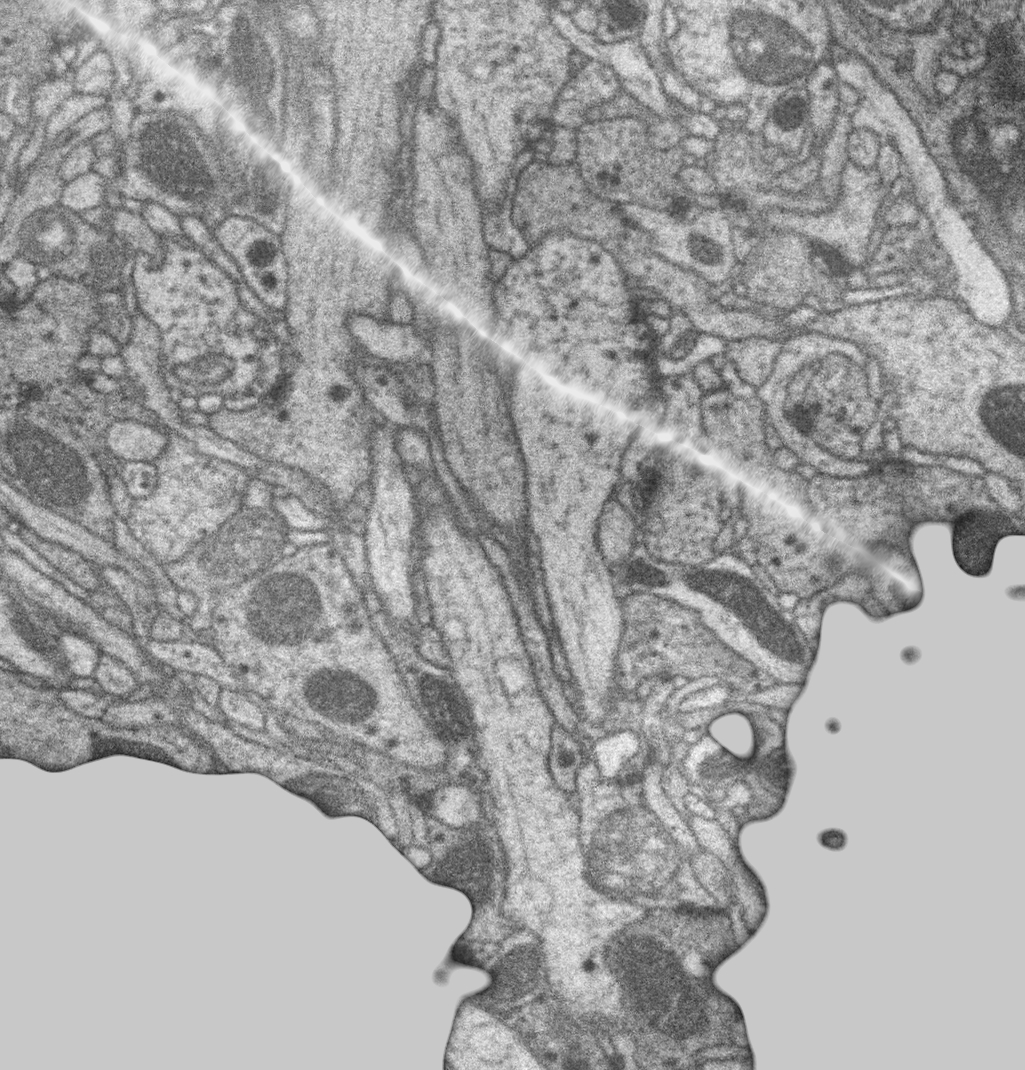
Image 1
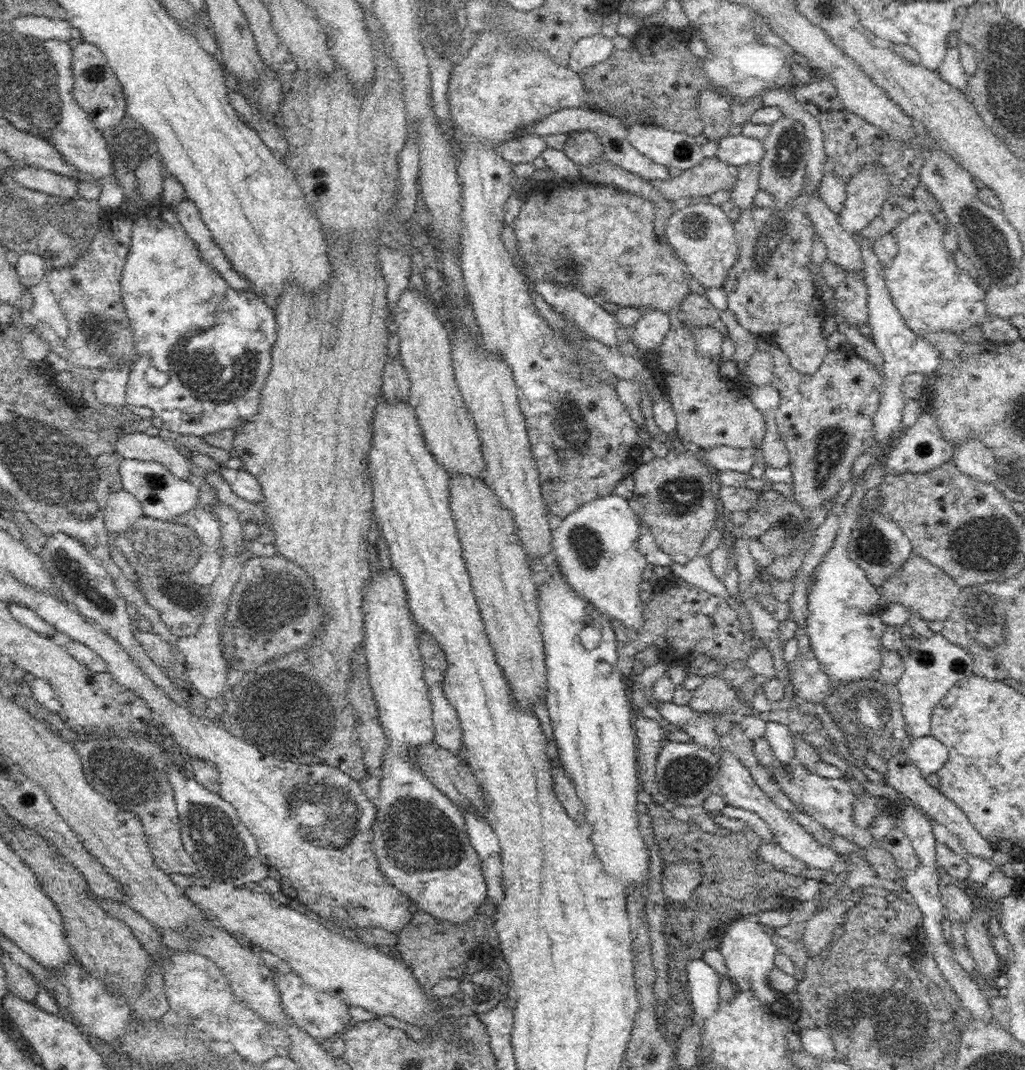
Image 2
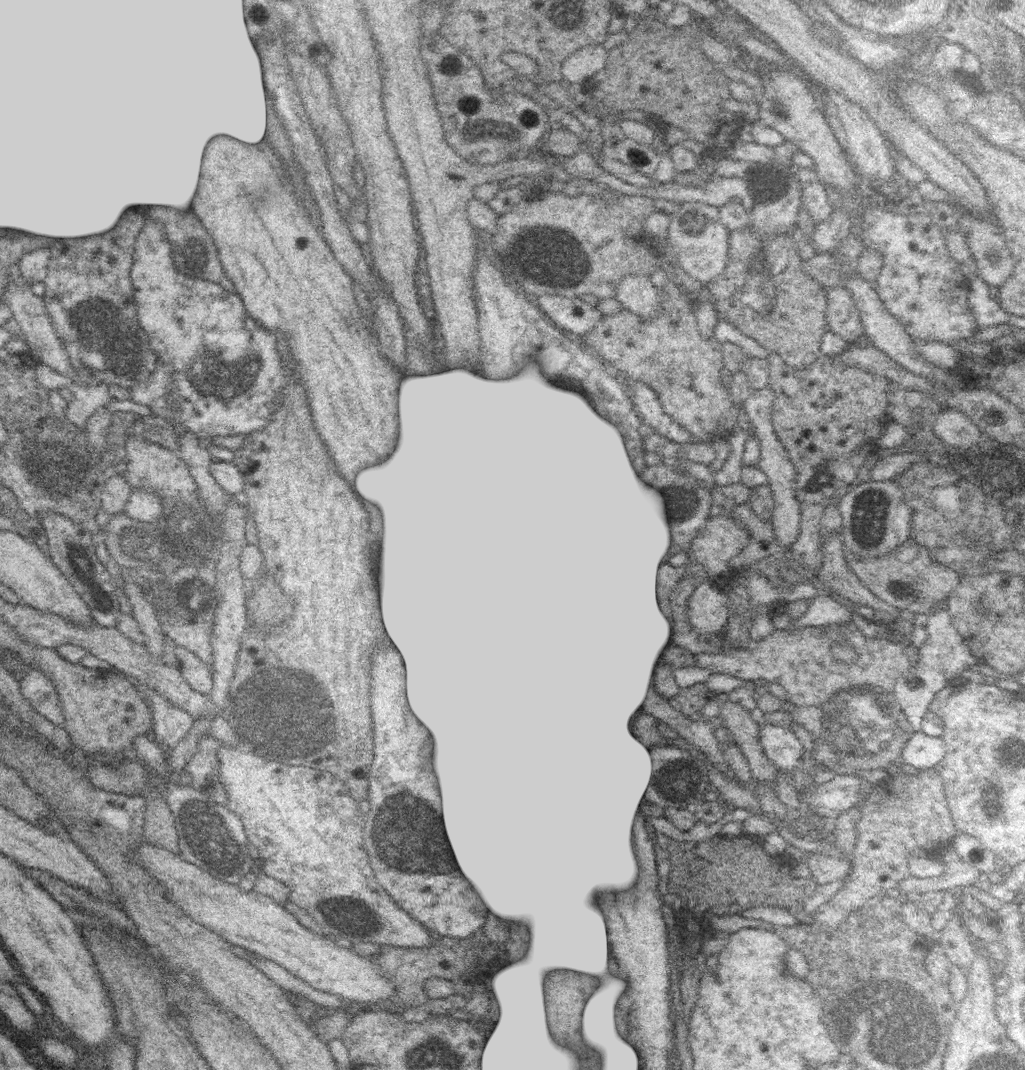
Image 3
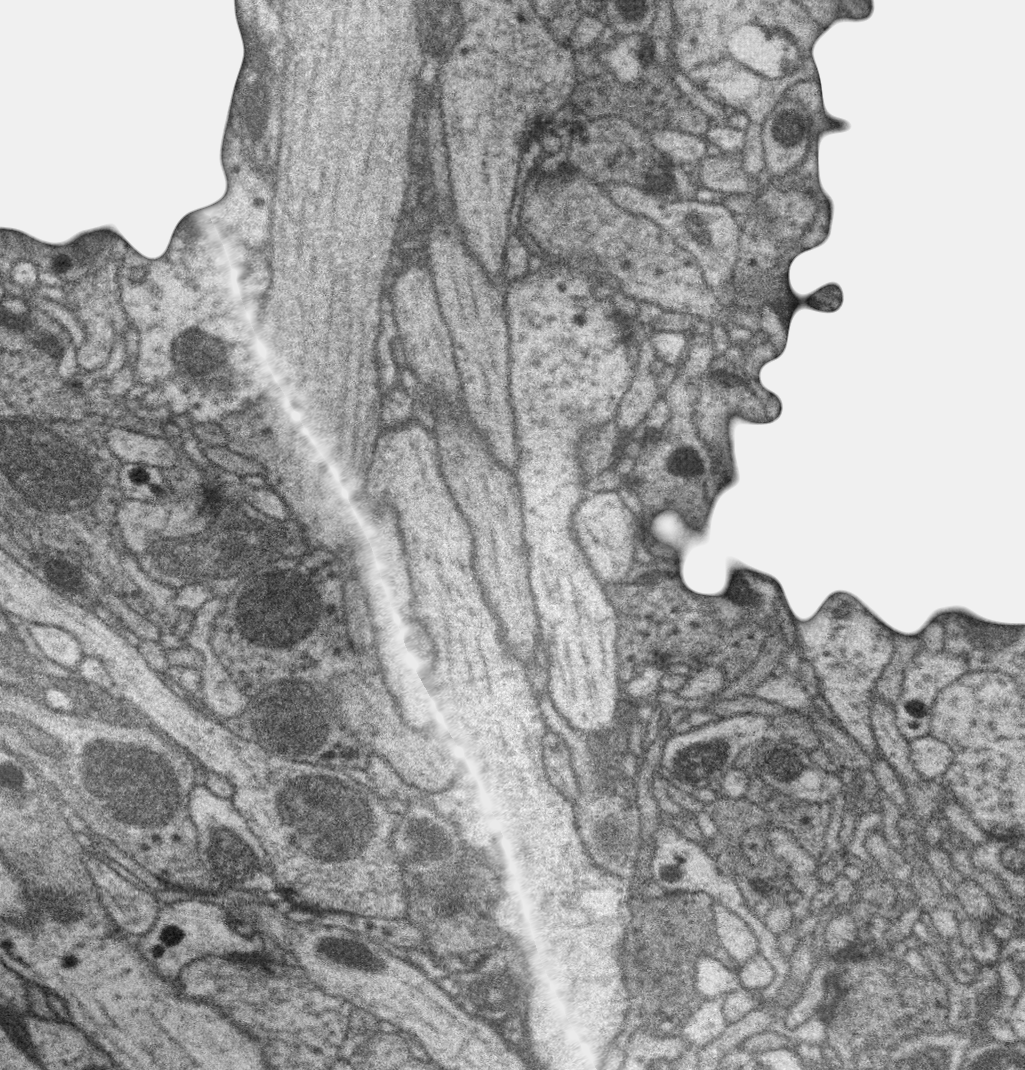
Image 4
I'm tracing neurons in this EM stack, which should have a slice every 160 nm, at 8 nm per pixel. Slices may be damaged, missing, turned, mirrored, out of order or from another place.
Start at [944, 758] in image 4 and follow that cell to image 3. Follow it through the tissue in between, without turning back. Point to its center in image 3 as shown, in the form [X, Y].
[921, 751]

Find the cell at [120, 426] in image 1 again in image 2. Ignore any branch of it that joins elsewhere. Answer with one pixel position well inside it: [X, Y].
[146, 447]

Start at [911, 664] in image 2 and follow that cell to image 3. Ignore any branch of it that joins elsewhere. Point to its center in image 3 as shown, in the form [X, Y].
[943, 655]

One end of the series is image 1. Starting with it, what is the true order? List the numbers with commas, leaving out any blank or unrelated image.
1, 4, 2, 3

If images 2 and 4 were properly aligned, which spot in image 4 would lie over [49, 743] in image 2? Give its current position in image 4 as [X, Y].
[52, 749]

